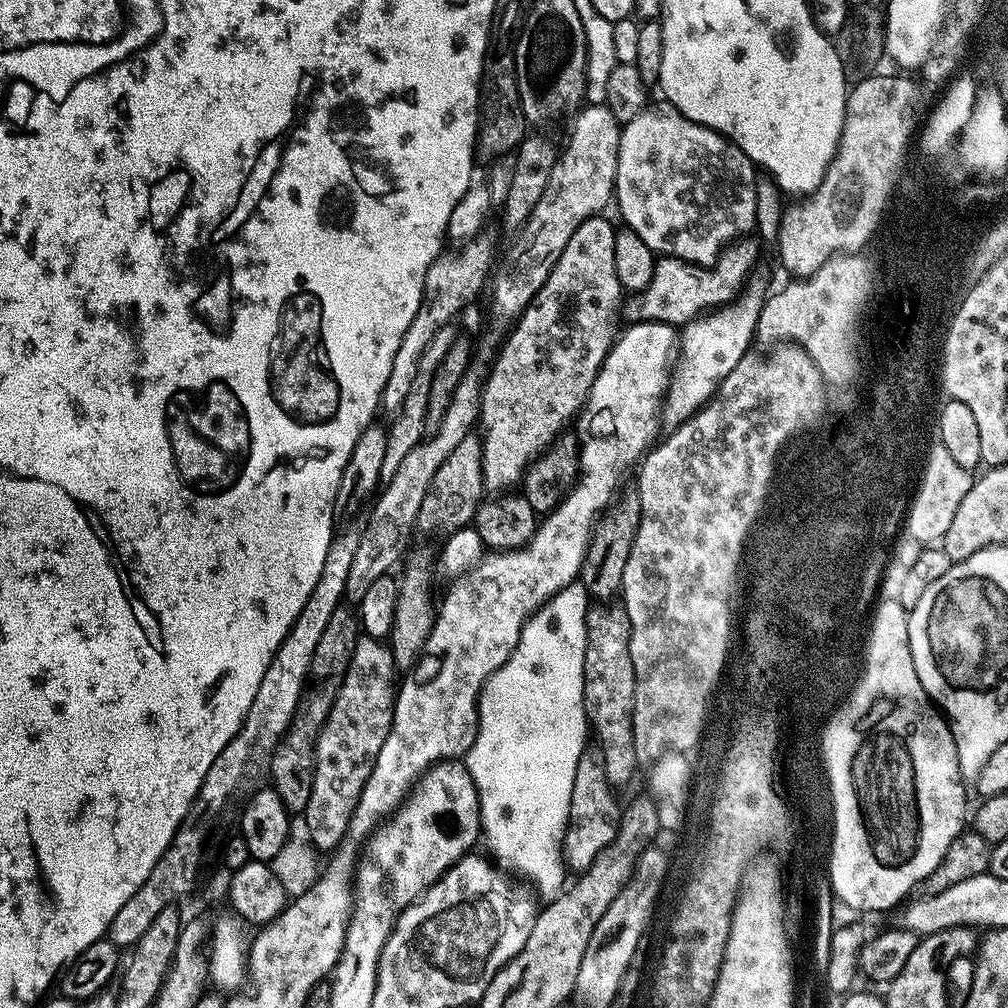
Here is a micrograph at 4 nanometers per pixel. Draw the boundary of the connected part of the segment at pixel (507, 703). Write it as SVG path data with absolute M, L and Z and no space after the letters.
M523 632L518 638L518 646L514 646L514 654L485 682L480 691L480 725L478 734L474 738L474 746L470 746L466 763L468 773L474 782L477 794L480 795L480 826L483 843L488 843L492 851L491 859L505 873L517 872L525 876L545 898L560 895L565 887L564 872L566 873L566 859L564 857L564 832L568 826L570 814L570 794L574 790L574 774L578 770L578 758L584 752L586 741L590 736L588 716L584 712L584 659L588 657L588 635L586 632Z

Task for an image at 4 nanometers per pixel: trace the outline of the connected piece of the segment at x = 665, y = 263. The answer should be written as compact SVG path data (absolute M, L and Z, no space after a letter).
M755 235L739 237L727 244L720 257L710 268L701 264L688 264L676 256L660 256L654 266L654 278L642 291L631 297L636 307L637 321L653 320L673 326L683 326L697 316L731 303L740 295L756 258L760 254L761 241Z

